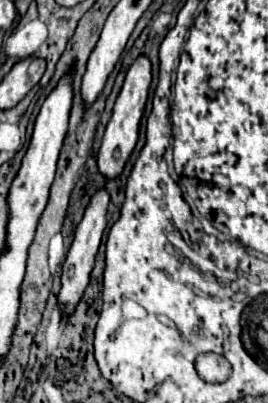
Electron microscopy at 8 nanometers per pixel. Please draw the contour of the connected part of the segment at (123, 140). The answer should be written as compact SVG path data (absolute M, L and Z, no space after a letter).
M138 56L136 62L130 66L128 74L126 74L126 80L124 80L124 86L116 98L116 104L114 104L114 110L112 110L112 118L106 126L106 132L104 132L104 138L102 138L102 146L98 150L98 168L102 172L104 178L108 180L114 180L122 174L124 170L124 164L128 162L136 142L138 142L138 130L140 130L140 120L144 116L144 106L146 106L146 100L148 100L148 90L150 90L150 82L152 82L152 66L150 66L150 60L146 56Z

